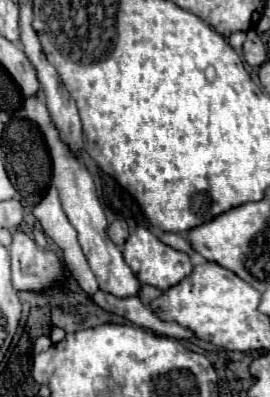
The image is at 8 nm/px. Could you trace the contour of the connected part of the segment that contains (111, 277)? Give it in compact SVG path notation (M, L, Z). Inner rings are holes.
M41 91L25 100L24 111L26 112L26 118L39 125L43 135L45 135L45 139L47 139L49 153L51 153L51 159L53 159L53 185L59 191L59 199L61 199L65 215L69 217L71 225L79 233L79 245L81 245L81 249L83 249L83 253L85 253L85 257L87 257L87 261L89 261L89 265L91 265L101 289L109 291L109 293L113 293L117 297L131 297L131 295L135 297L139 293L139 281L131 273L129 265L125 263L125 259L121 255L121 249L107 235L107 217L105 217L105 213L103 213L103 209L99 205L97 195L95 195L93 177L87 171L85 163L75 153L71 153L71 149L63 143L61 133L53 125L51 115L49 115L49 111L45 107Z

